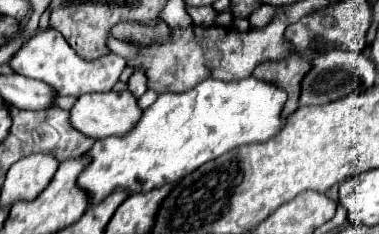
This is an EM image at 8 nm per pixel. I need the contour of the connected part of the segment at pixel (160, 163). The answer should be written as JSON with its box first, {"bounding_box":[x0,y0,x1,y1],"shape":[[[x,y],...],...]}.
{"bounding_box":[78,77,284,205],"shape":[[[254,77],[232,83],[206,79],[184,93],[160,93],[142,113],[136,129],[124,137],[106,137],[94,143],[86,153],[90,161],[78,175],[78,187],[88,193],[90,205],[98,205],[114,189],[128,189],[134,195],[176,183],[230,149],[274,137],[284,125],[280,117],[284,101],[282,89]]]}

